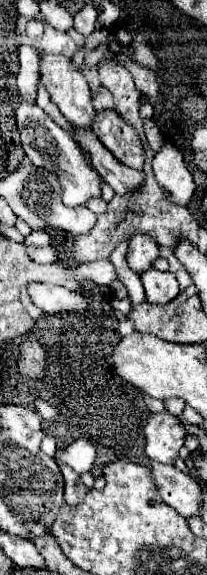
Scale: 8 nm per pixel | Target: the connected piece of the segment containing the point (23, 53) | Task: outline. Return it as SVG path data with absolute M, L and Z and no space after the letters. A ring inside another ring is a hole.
M23 45L19 47L18 59L21 69L17 75L17 87L27 101L35 101L39 89L39 57L35 50Z

